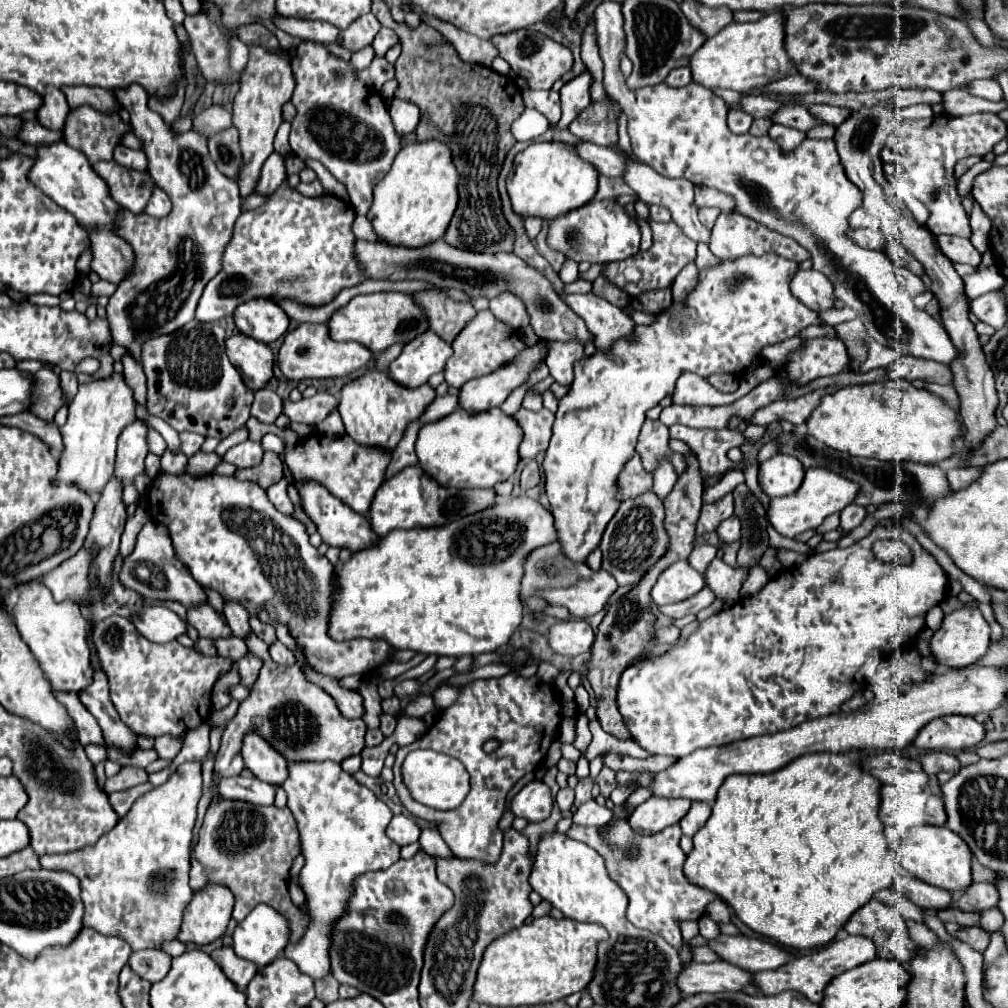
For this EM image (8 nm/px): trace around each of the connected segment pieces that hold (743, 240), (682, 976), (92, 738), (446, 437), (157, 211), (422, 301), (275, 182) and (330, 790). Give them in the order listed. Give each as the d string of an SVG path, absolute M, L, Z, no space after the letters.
M722 212L712 228L712 240L710 240L710 250L720 258L720 260L736 260L740 256L760 256L760 254L766 254L766 252L774 252L782 258L788 258L788 260L794 260L794 262L802 262L802 260L808 260L808 252L796 244L792 238L786 238L778 232L772 232L768 230L766 226L758 224L756 220L752 218L746 218L738 212Z
M722 960L710 964L686 962L676 980L676 986L682 992L682 996L690 996L700 992L740 990L742 986L752 982L752 974Z
M56 694L60 698L60 704L68 710L68 716L72 718L72 726L76 726L76 734L80 744L102 744L102 730L94 716L84 708L84 704L78 700L76 694Z
M456 408L446 418L422 426L422 430L418 434L418 440L416 440L416 454L418 454L418 460L420 460L420 468L426 474L430 474L430 478L434 478L444 488L464 488L464 490L492 488L496 482L508 480L514 474L516 464L520 460L518 458L520 440L522 440L520 426L512 418L508 418L504 412L500 412L498 408L478 412L478 414Z
M156 188L144 212L146 212L148 216L152 216L152 218L164 218L164 216L166 216L170 210L172 210L170 198L166 196L166 192L162 192L160 188Z
M430 288L412 294L414 302L422 306L428 318L428 328L440 334L446 342L452 342L464 324L476 316L472 302L456 302L444 288Z
M272 154L264 166L262 166L262 172L260 172L260 178L258 178L258 186L256 186L256 194L262 194L262 196L268 196L270 192L274 192L282 180L286 178L286 170L284 170L284 158L280 154Z
M288 762L288 778L282 784L288 794L302 842L306 864L300 872L302 890L306 894L310 924L300 944L288 944L284 956L290 958L300 972L322 978L330 972L328 946L330 930L344 912L350 896L352 880L368 870L386 870L400 860L400 846L386 834L392 810L372 790L358 784L336 762Z

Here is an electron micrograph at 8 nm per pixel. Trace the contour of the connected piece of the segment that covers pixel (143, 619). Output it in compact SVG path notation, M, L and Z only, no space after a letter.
M162 606L142 608L142 614L134 618L134 626L144 638L158 644L176 640L188 630L188 622L184 618L180 618L170 608L162 608Z

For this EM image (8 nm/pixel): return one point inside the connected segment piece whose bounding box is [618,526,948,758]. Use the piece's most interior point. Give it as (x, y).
(788, 654)

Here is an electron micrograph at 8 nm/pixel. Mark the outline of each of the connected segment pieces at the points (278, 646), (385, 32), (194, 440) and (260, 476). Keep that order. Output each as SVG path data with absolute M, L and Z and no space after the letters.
M274 642L274 644L270 646L270 654L272 654L272 660L278 662L278 664L284 664L284 666L292 666L292 664L296 664L294 654L292 654L282 642Z
M380 28L380 32L376 34L376 38L374 38L374 42L372 42L372 48L376 50L378 56L384 56L386 50L392 48L396 42L398 42L398 36L396 36L394 30L390 30L390 28Z
M182 432L180 434L180 442L182 442L182 452L186 456L192 456L194 452L200 450L200 446L204 444L204 436L202 434L196 434L196 432Z
M266 452L264 460L258 466L238 470L236 478L252 480L252 482L258 482L262 488L268 488L270 484L274 484L282 478L282 472L284 472L284 466L282 466L282 460L278 458L278 454L276 452Z

